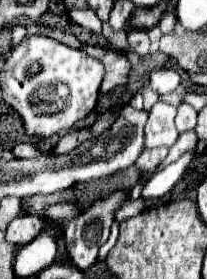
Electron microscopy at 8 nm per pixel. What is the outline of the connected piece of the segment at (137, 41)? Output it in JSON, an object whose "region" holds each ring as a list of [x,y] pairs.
{"region":[[[131,29],[129,31],[129,47],[131,51],[135,51],[137,55],[147,55],[149,53],[149,35],[145,29]]]}

